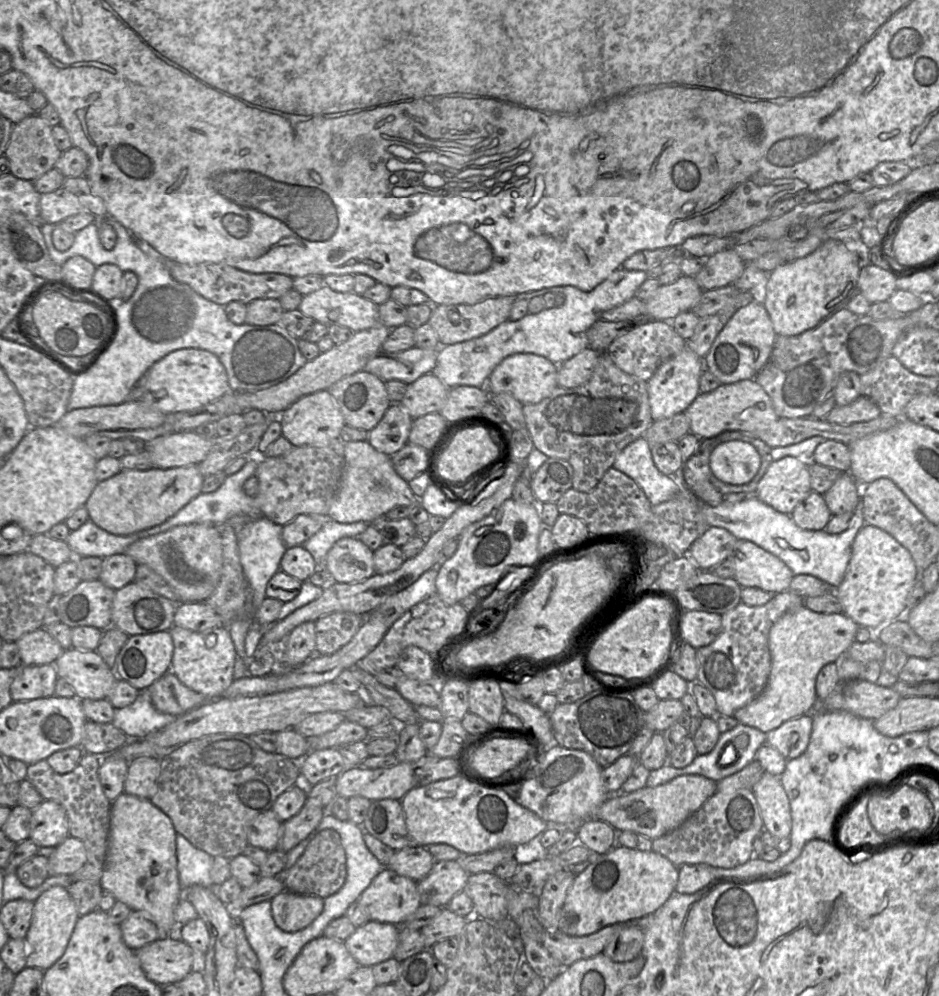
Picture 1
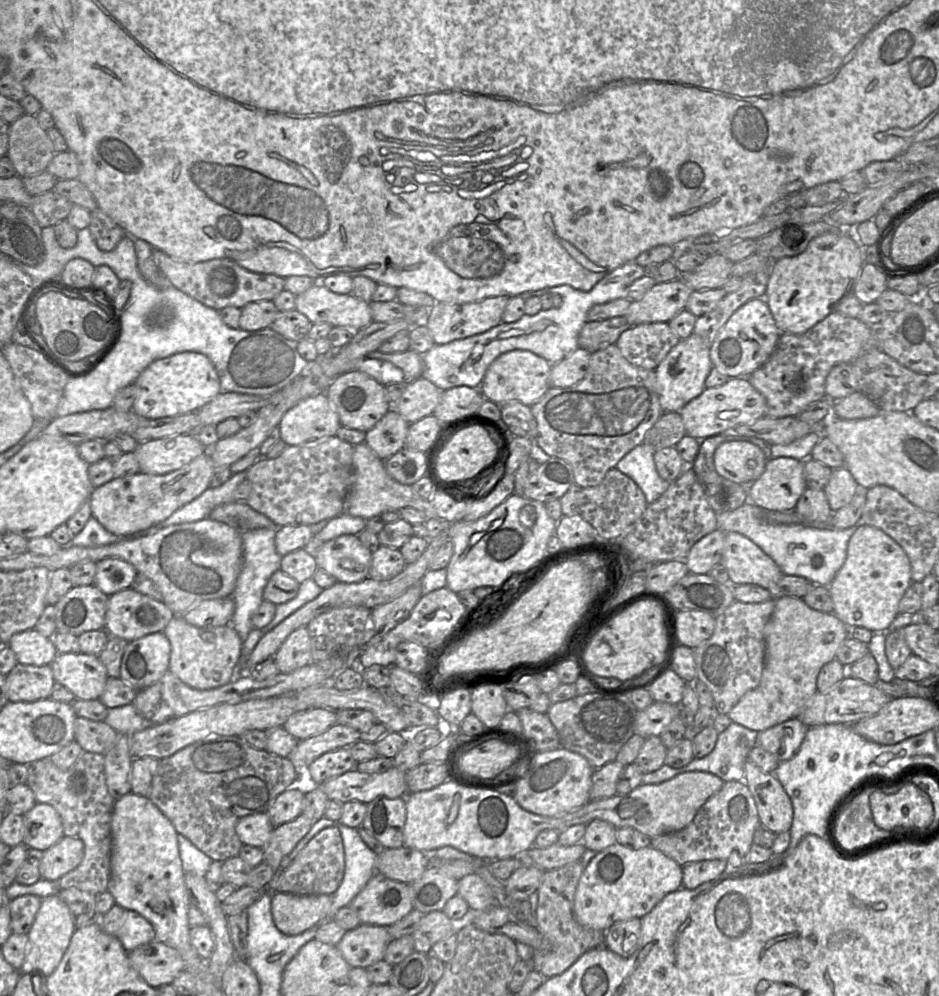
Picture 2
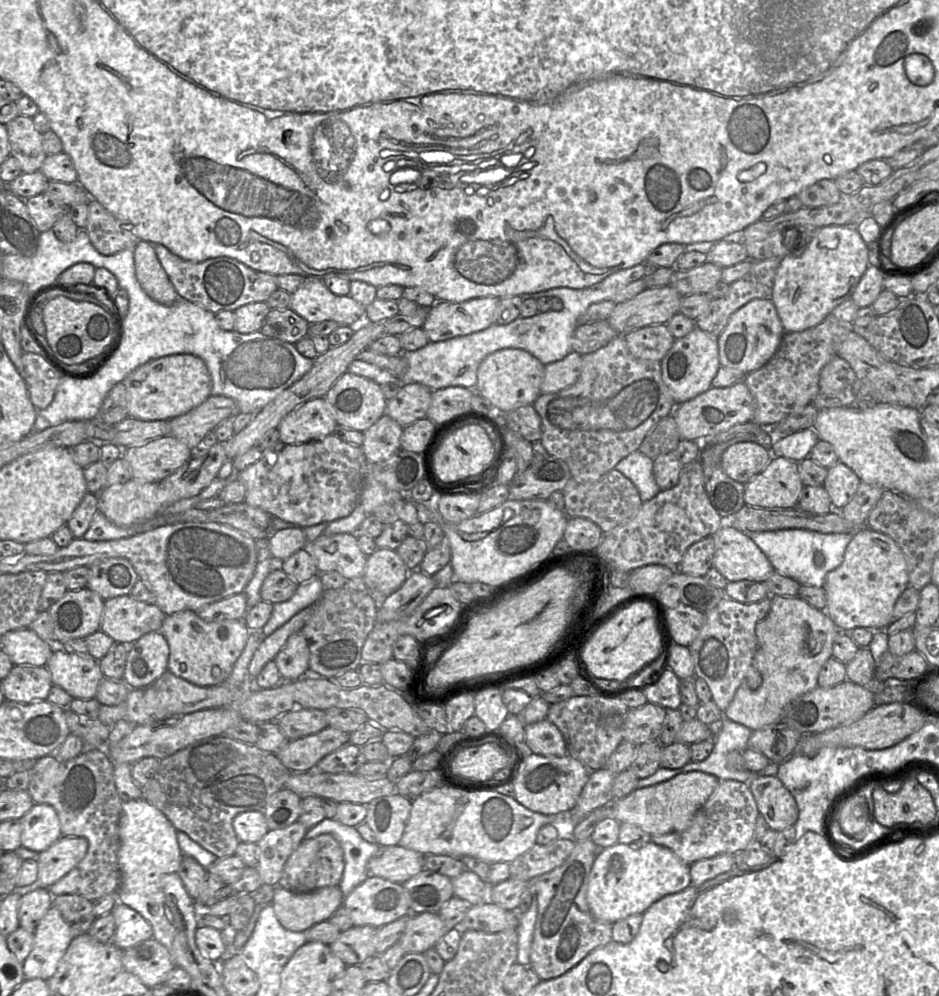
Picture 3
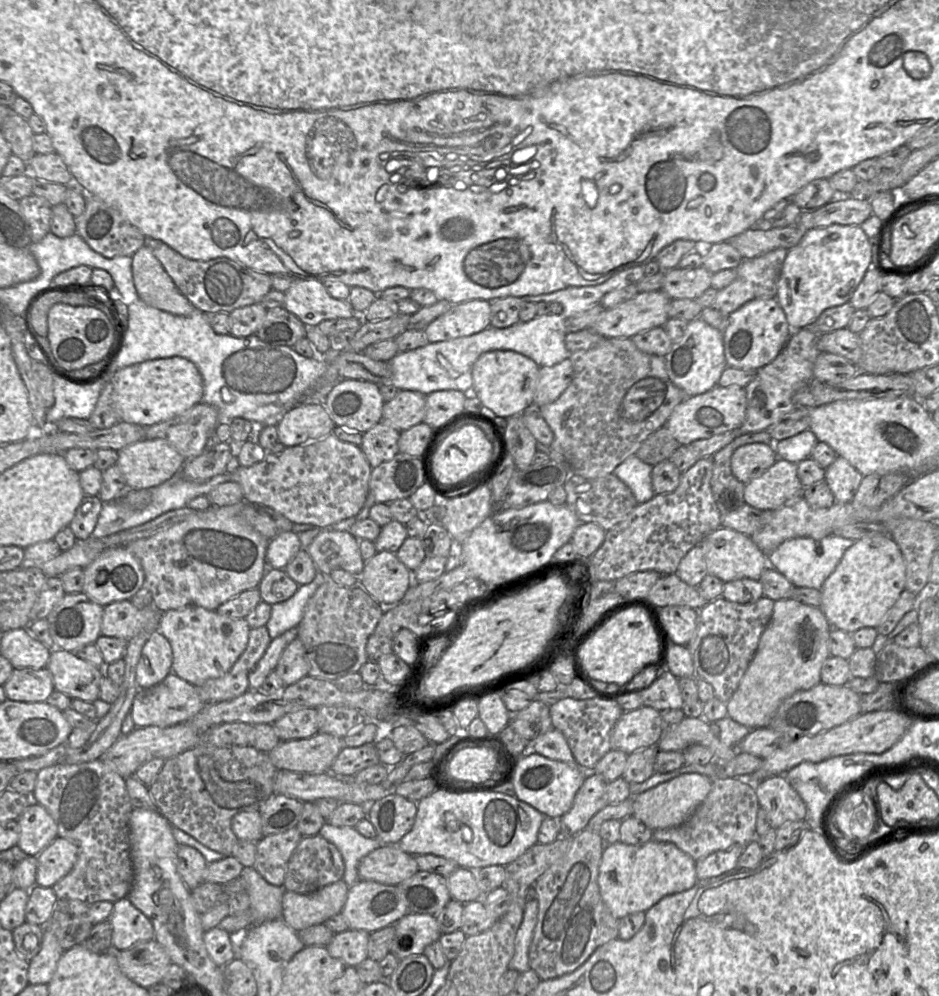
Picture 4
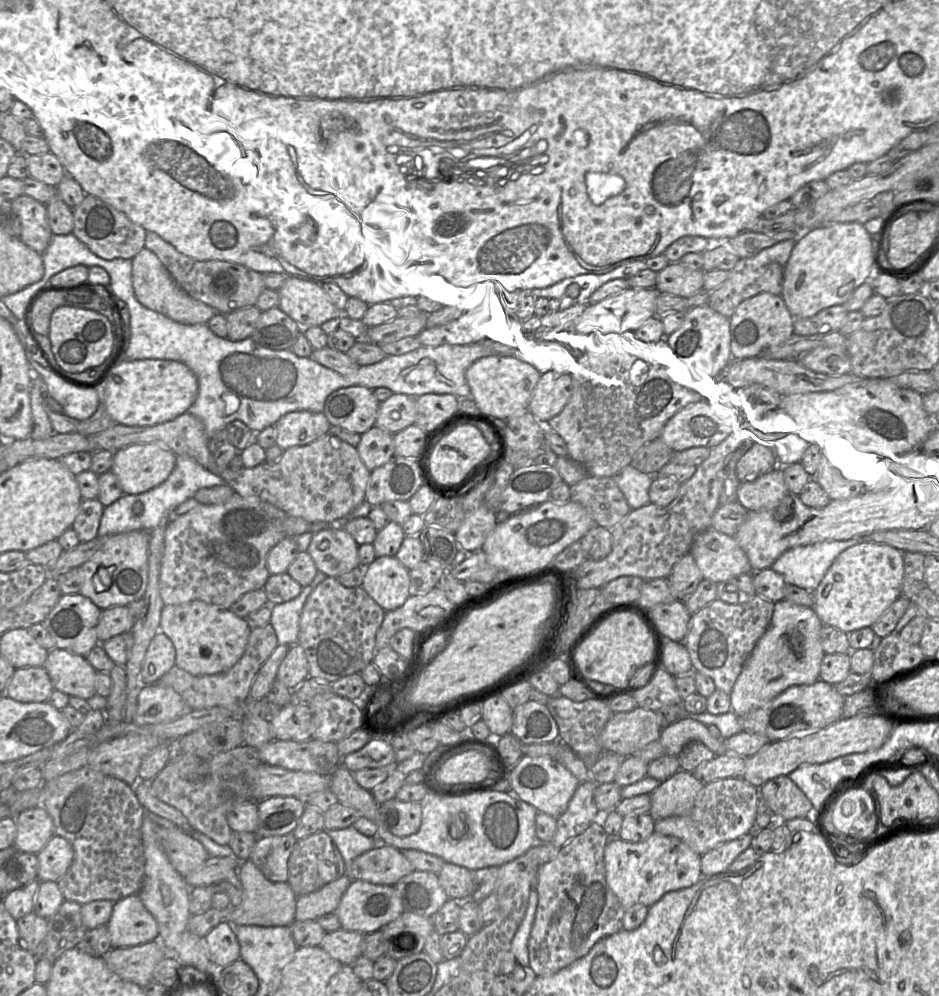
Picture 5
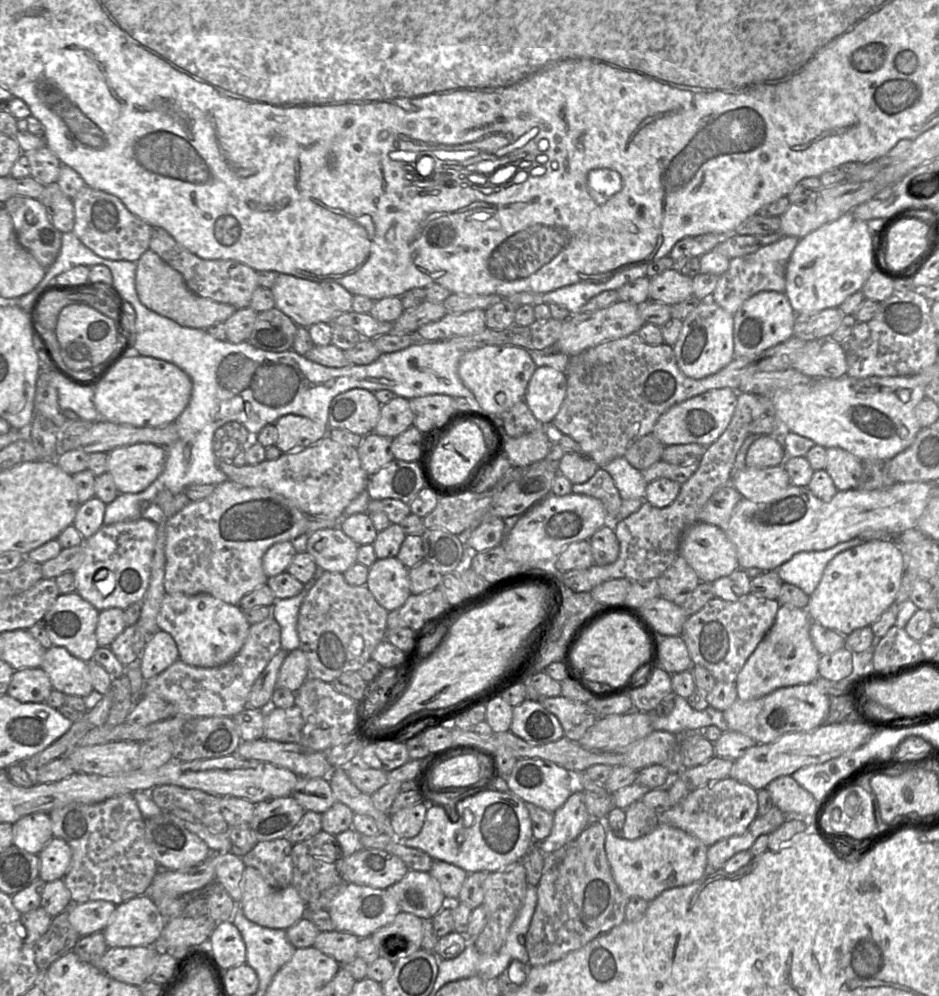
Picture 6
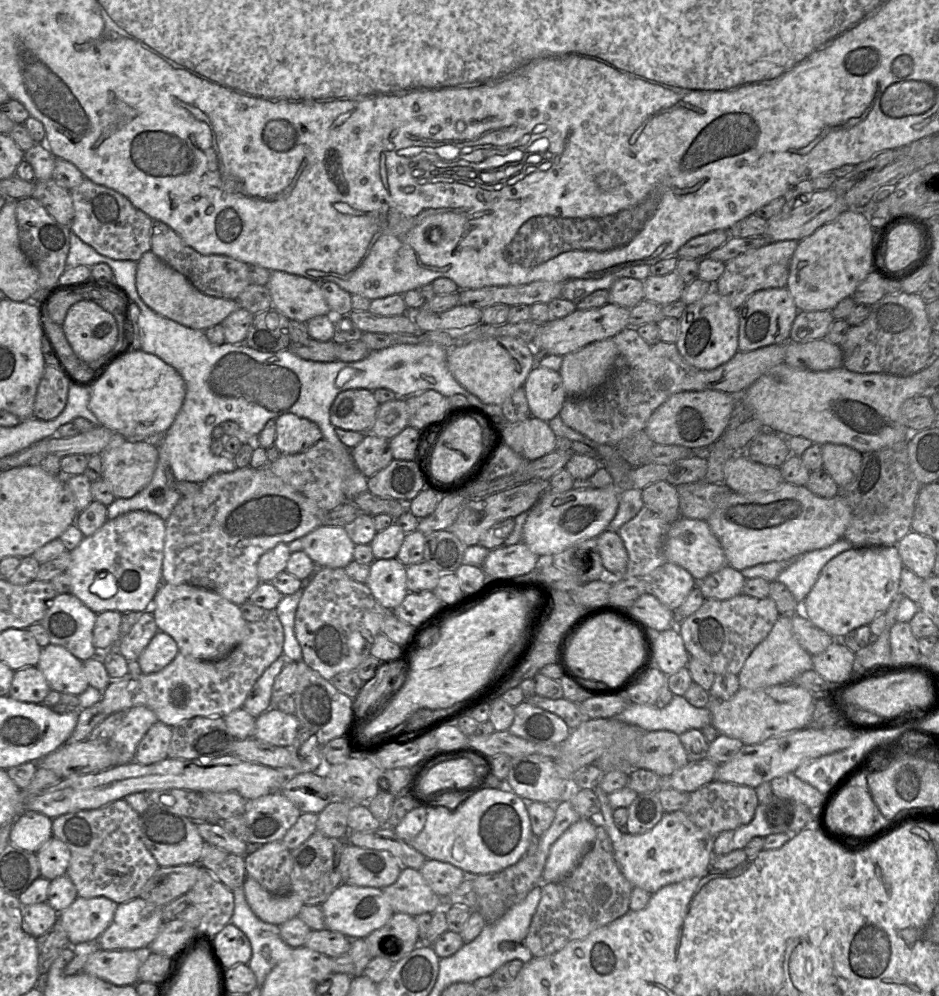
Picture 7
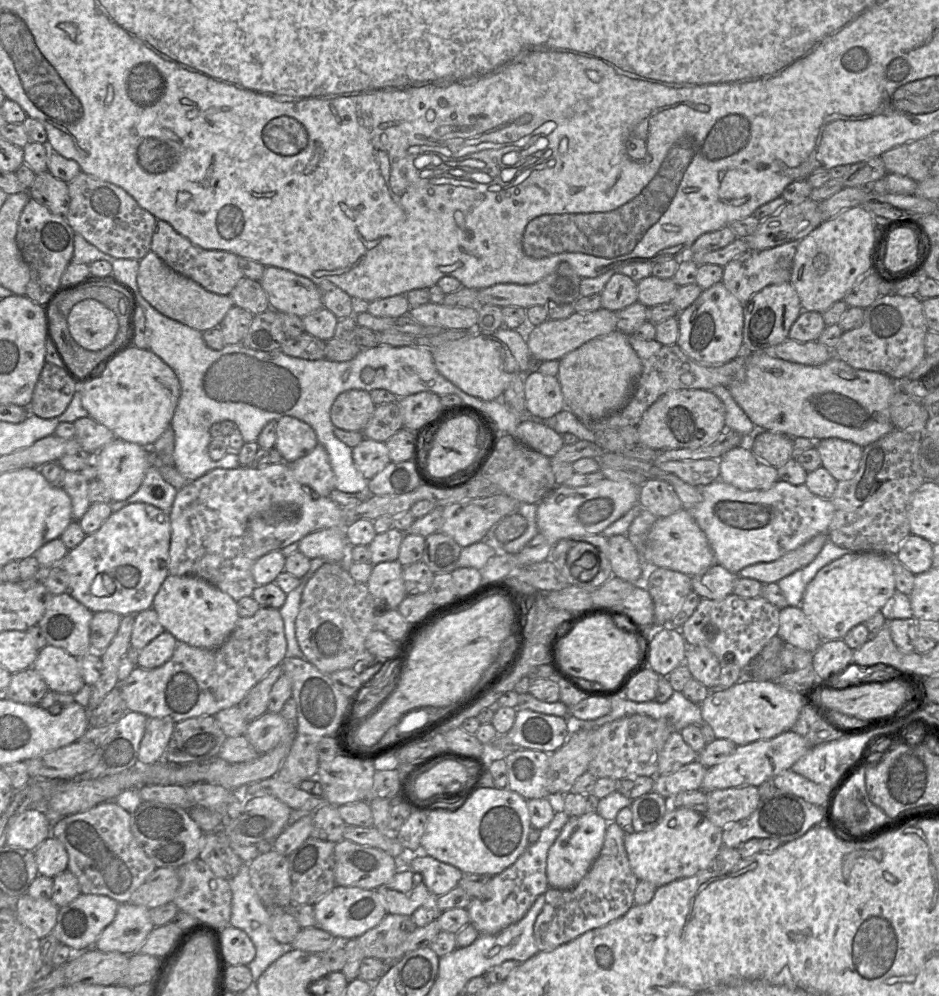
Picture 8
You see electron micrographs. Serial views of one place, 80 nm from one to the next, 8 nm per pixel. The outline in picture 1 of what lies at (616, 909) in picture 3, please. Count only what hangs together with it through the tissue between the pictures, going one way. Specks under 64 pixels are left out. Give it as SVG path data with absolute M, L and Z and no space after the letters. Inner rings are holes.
M616 845L608 852L598 855L583 872L575 876L559 914L558 930L569 936L586 936L615 923L648 916L675 892L678 875L679 868L653 850L641 851Z

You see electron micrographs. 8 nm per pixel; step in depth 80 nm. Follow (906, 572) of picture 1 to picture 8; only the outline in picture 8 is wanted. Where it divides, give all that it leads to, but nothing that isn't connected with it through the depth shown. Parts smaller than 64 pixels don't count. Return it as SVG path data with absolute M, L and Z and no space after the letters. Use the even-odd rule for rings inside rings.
M851 552L821 568L807 585L800 605L806 618L820 635L822 640L840 640L858 624L865 623L879 611L886 611L896 592L894 577L894 558L873 552Z

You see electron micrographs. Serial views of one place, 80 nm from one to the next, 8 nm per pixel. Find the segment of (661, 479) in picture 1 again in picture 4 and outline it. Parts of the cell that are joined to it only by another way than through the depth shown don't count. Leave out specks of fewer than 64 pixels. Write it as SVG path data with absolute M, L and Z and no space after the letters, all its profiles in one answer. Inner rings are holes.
M631 455L618 465L613 473L630 488L638 504L641 504L655 496L652 468L653 466L643 462L636 455Z

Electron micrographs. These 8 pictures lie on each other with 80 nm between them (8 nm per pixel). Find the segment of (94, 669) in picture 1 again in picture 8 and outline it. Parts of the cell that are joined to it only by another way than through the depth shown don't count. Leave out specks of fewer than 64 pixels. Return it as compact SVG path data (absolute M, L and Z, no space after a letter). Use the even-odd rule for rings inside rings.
M47 644L40 649L33 668L53 692L74 695L85 685L79 660L61 647Z

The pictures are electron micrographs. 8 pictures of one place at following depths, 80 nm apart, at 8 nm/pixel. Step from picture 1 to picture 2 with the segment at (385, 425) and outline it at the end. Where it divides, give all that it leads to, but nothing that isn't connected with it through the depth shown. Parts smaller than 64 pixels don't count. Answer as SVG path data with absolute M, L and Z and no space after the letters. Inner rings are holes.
M391 408L376 425L366 432L365 443L382 460L406 446L409 423Z

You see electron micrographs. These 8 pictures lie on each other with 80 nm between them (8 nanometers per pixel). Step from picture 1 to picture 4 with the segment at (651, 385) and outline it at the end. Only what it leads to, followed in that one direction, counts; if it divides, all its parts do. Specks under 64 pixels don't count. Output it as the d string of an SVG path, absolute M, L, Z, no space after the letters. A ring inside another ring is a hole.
M698 317L689 321L684 334L673 341L664 357L667 374L675 386L687 397L703 394L718 385L721 374L727 367L723 332Z

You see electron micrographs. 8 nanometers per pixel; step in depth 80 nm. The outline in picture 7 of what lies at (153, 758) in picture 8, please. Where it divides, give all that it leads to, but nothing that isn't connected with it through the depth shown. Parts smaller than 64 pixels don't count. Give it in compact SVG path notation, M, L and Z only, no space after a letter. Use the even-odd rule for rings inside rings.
M158 720L141 739L134 761L142 765L150 765L166 759L171 738L172 727Z

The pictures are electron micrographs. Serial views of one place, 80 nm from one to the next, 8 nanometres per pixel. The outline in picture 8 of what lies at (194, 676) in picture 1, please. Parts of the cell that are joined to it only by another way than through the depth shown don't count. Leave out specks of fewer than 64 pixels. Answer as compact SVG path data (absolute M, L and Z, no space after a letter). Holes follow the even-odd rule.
M168 575L154 598L152 608L165 631L170 632L178 642L204 649L220 647L231 635L240 618L237 601L214 585L193 576Z

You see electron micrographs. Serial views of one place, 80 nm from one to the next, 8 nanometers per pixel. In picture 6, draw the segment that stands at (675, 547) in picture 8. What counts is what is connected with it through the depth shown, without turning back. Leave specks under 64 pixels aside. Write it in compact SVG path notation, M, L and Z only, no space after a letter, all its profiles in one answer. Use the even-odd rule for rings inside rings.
M705 522L686 529L679 556L696 572L700 582L713 583L739 569L736 549L725 531Z

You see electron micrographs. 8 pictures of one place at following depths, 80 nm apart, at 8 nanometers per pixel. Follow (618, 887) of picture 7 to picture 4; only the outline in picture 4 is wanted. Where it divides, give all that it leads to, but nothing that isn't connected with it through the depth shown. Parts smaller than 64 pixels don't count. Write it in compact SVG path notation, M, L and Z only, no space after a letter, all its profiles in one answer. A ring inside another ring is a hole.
M588 829L582 830L581 832L571 837L571 845L568 851L565 853L565 855L561 859L556 861L552 866L550 866L533 883L532 887L534 887L534 889L537 892L538 918L534 929L533 938L529 947L529 964L530 968L536 972L536 974L539 976L541 980L554 979L574 971L579 966L581 966L598 947L608 943L611 940L618 938L619 919L615 918L611 914L607 906L605 905L600 895L600 890L598 885L599 866L602 858L602 853L606 845L609 844L606 844L606 842L604 842L604 840L599 835L599 831L592 831Z

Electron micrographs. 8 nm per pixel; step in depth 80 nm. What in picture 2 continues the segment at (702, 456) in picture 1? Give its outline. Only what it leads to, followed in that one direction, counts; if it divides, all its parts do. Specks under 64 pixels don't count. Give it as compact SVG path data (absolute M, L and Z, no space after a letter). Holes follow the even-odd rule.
M718 434L706 438L698 451L694 463L689 466L694 470L711 508L716 513L733 511L748 502L747 487L723 478L714 466L714 454L720 444L731 440L753 443L761 448L767 461L772 458L771 444L751 436Z

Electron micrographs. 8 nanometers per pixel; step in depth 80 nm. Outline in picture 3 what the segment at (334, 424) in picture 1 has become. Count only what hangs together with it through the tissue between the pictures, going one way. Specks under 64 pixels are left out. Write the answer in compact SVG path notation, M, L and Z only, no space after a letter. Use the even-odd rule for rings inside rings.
M314 398L283 418L279 440L286 445L304 444L333 434L337 426L325 399Z

